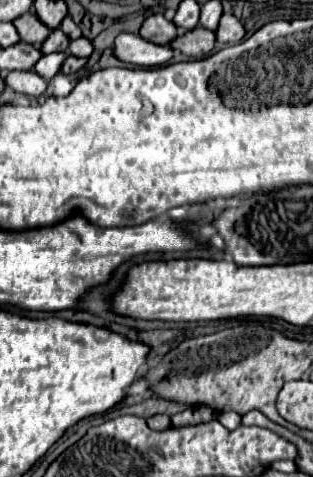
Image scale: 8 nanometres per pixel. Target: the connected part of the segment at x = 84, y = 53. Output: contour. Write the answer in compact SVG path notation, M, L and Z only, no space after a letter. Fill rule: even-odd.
M79 38L79 40L73 40L73 42L69 44L67 52L69 52L71 56L87 58L87 56L91 56L91 52L93 52L93 46L91 46L91 42L89 42L87 38Z

